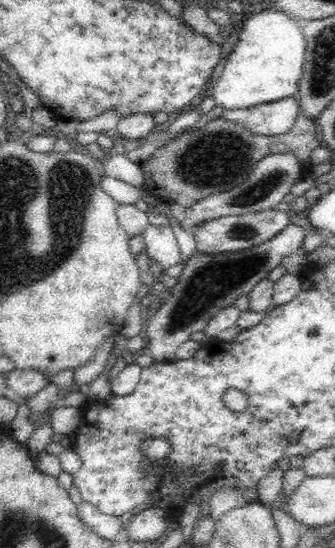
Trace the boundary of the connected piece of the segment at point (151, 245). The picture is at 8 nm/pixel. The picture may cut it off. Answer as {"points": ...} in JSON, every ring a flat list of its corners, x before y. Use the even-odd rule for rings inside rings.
{"points":[[148,225,143,231,143,244,150,263,158,265,162,271,183,262,180,249,169,226]]}

